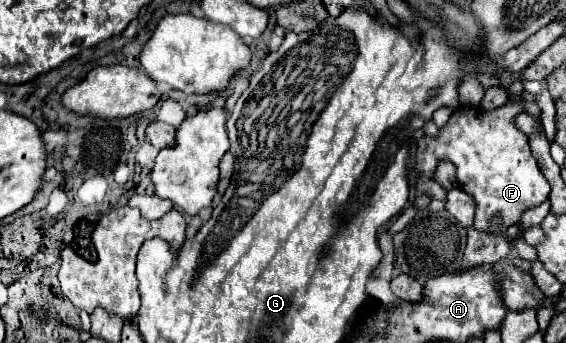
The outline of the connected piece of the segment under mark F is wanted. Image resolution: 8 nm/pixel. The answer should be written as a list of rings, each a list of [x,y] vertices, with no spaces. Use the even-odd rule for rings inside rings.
[[[508,102],[492,112],[460,106],[452,112],[448,124],[440,128],[436,138],[422,136],[416,140],[414,168],[420,174],[434,178],[436,164],[442,160],[448,160],[456,166],[456,182],[460,190],[470,194],[476,202],[474,228],[478,232],[504,236],[512,224],[520,222],[526,210],[542,204],[550,194],[548,180],[544,180],[534,156],[530,154],[528,136],[514,126],[514,116],[520,112],[522,108],[514,102]],[[496,216],[502,218],[502,226],[492,230]]]

